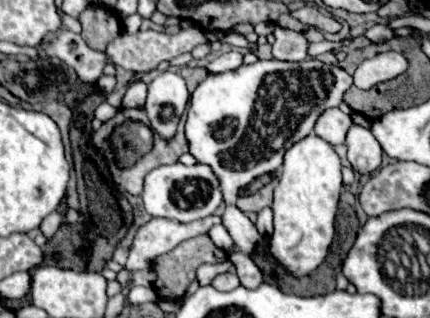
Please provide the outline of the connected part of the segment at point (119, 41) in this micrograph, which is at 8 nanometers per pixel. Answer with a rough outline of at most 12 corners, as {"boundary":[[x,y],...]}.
{"boundary":[[200,28],[178,34],[122,34],[106,54],[120,68],[150,72],[158,62],[208,44]]}

